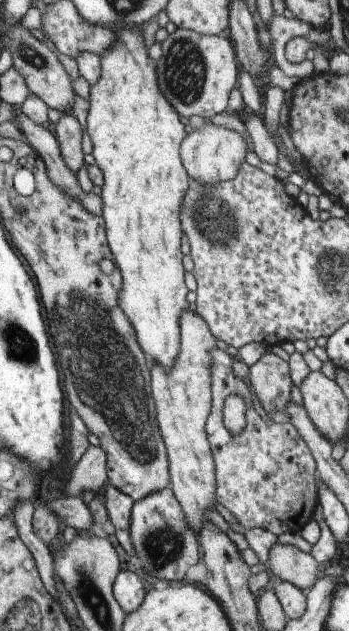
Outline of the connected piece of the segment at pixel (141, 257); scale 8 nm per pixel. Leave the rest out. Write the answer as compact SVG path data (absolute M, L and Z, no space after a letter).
M136 26L127 27L124 30L115 30L117 34L117 42L111 50L106 50L104 55L100 55L101 58L101 78L96 82L95 86L91 86L90 90L90 108L88 108L88 119L86 122L87 132L92 139L92 145L94 150L92 156L96 159L95 166L100 168L103 175L103 186L102 186L102 205L103 210L101 217L105 221L105 232L108 242L108 247L113 255L113 263L115 267L119 269L122 285L121 290L117 295L117 302L119 308L122 308L122 312L128 316L134 332L136 332L136 341L139 348L143 351L150 364L161 365L164 371L170 371L173 363L176 361L177 355L181 348L181 331L180 331L180 318L181 313L189 308L187 302L187 294L189 290L185 286L184 280L184 266L183 266L183 254L181 250L181 242L183 239L183 231L181 230L181 221L179 218L180 202L182 202L182 196L184 196L184 190L188 188L189 175L183 168L183 163L180 159L179 149L183 139L187 136L185 132L185 126L182 126L178 114L172 110L172 106L164 100L164 96L160 94L159 83L156 79L156 70L154 66L154 60L148 57L148 50L144 48L142 30Z

